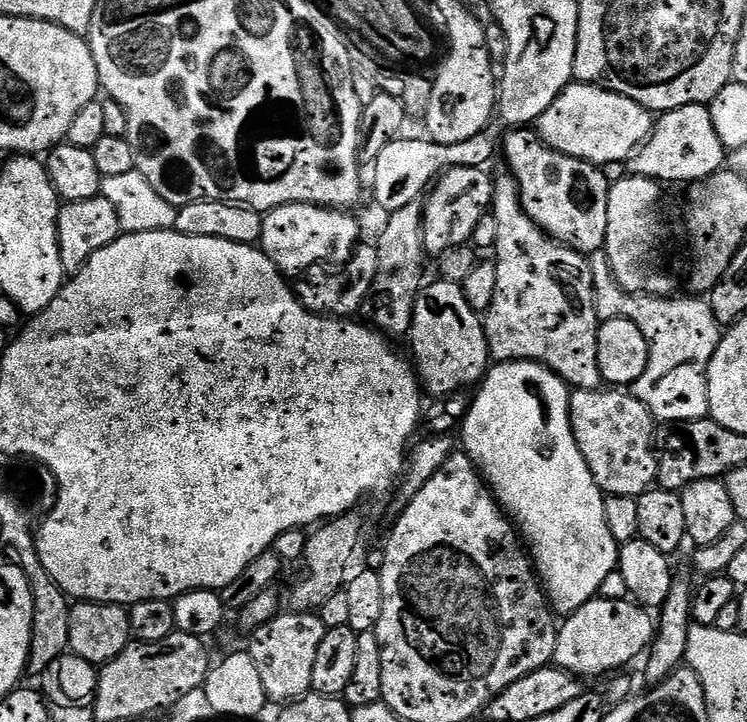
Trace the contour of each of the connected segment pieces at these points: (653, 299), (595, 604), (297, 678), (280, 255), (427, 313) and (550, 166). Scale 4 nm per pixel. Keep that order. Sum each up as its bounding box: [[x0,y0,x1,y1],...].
[[595,271,723,421],[554,598,654,678],[246,610,328,702],[259,204,362,274],[411,278,490,396],[502,126,610,254]]

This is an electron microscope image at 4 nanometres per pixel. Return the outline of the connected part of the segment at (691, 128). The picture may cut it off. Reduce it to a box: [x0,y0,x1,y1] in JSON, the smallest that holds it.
[630,104,726,184]

